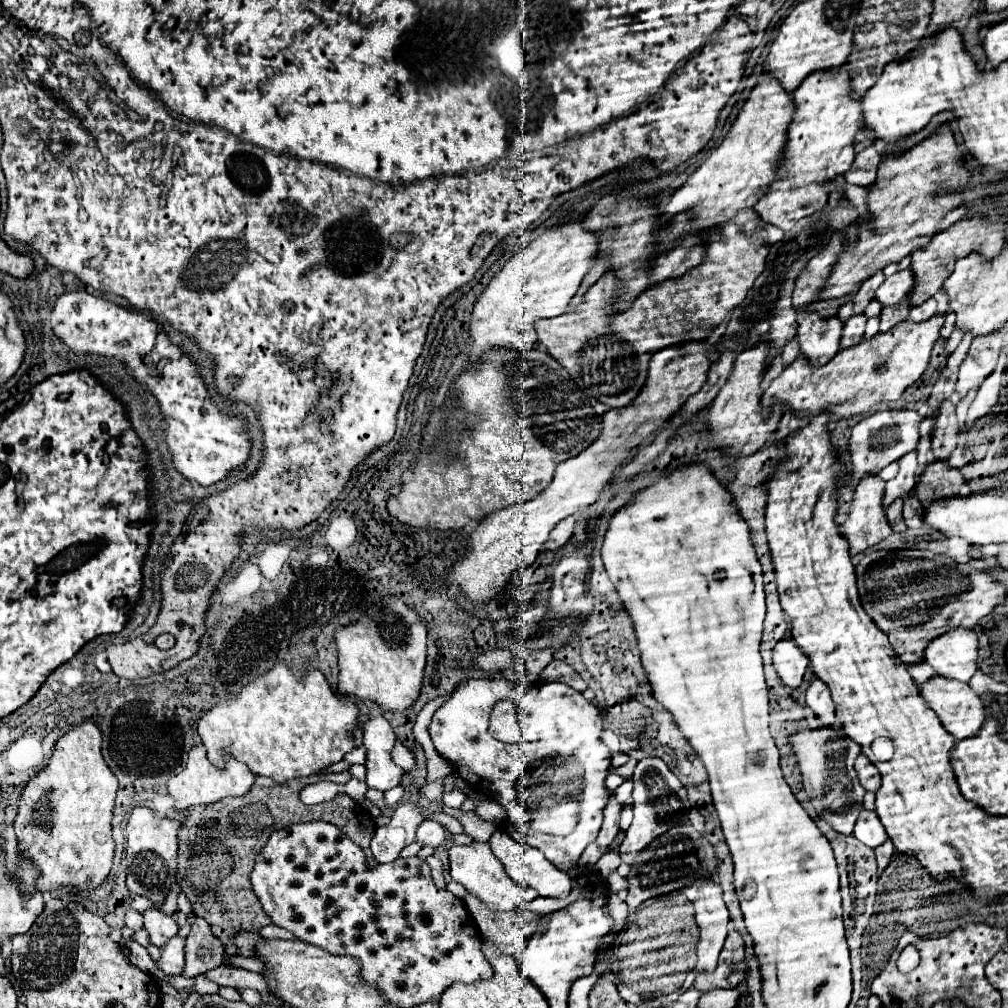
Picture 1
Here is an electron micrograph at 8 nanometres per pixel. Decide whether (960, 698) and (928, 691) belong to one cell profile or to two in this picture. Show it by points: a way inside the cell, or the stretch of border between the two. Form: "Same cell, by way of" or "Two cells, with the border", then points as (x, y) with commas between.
Same cell, by way of (944, 698)

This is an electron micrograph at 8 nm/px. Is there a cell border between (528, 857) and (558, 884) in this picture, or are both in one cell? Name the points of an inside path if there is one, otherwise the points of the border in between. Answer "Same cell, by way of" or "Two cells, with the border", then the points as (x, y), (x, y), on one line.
Same cell, by way of (542, 875)

